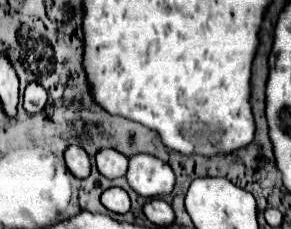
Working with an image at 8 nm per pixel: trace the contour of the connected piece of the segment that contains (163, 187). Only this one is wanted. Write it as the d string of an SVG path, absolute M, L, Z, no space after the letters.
M138 153L130 157L126 179L130 187L146 199L170 193L174 187L172 167L150 153Z

